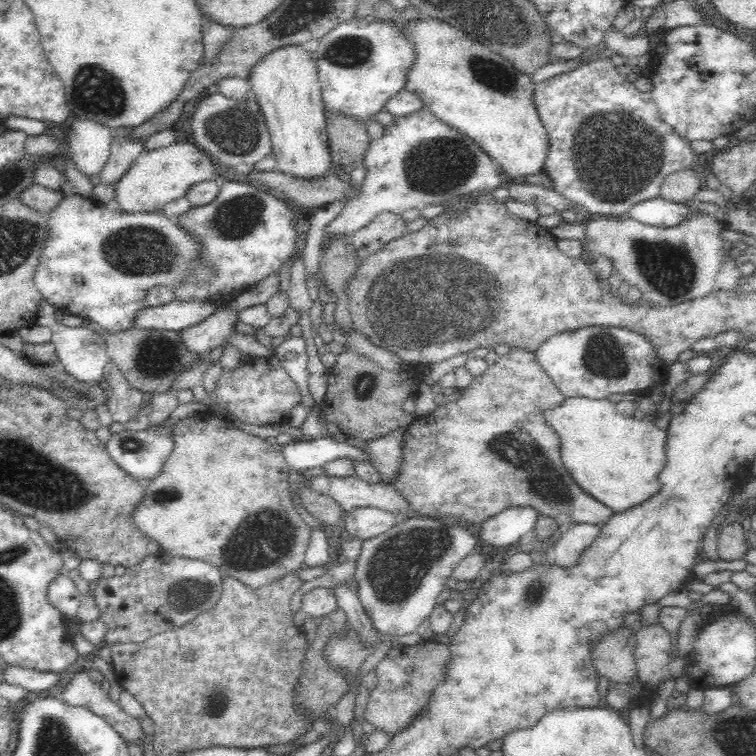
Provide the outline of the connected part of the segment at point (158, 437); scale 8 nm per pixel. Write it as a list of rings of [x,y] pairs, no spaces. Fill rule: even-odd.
[[[182,404],[179,405],[171,416],[164,422],[165,426],[158,425],[154,430],[124,430],[118,434],[112,434],[112,438],[106,442],[105,446],[108,450],[108,455],[116,464],[127,472],[130,476],[136,478],[141,477],[147,480],[154,478],[159,473],[163,460],[168,458],[168,455],[174,450],[174,441],[172,441],[172,430],[174,425],[183,419],[186,419],[194,412],[195,405]]]

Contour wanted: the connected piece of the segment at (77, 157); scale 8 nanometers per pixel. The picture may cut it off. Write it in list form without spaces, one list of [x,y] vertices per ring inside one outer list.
[[[71,119],[68,154],[82,174],[99,175],[109,158],[113,131],[94,119]]]

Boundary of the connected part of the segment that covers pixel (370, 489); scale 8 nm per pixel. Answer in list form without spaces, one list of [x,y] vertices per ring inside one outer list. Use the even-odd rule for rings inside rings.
[[[324,474],[312,477],[309,486],[315,492],[333,498],[344,514],[356,508],[371,507],[392,512],[399,518],[412,515],[406,498],[390,483],[371,484],[358,476],[336,477]]]

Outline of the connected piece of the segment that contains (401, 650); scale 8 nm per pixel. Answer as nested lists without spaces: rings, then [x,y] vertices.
[[[431,639],[422,640],[416,646],[395,644],[374,669],[378,683],[369,694],[363,718],[390,737],[402,732],[426,708],[438,682],[446,678],[444,666],[450,656],[448,645]]]

